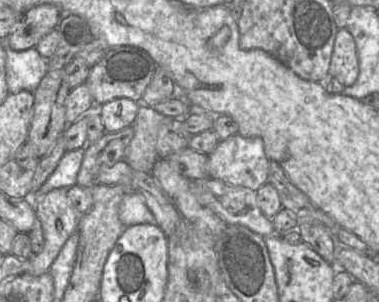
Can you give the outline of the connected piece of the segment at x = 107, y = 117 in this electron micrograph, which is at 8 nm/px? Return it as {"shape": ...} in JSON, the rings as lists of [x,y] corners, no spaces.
{"shape":[[[123,97],[96,106],[106,132],[117,132],[132,125],[140,104],[142,103]]]}

